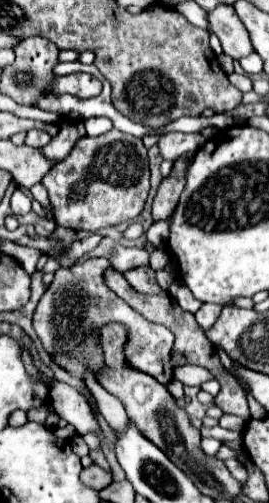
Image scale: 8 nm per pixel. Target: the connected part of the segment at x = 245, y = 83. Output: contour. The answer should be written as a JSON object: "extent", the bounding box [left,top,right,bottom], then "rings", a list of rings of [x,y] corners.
{"extent":[229,73,253,93],"rings":[[[231,73],[229,75],[229,81],[237,87],[237,89],[241,89],[243,93],[249,93],[251,89],[253,89],[253,83],[251,83],[251,79],[247,77],[247,75],[239,75],[239,73]]]}

